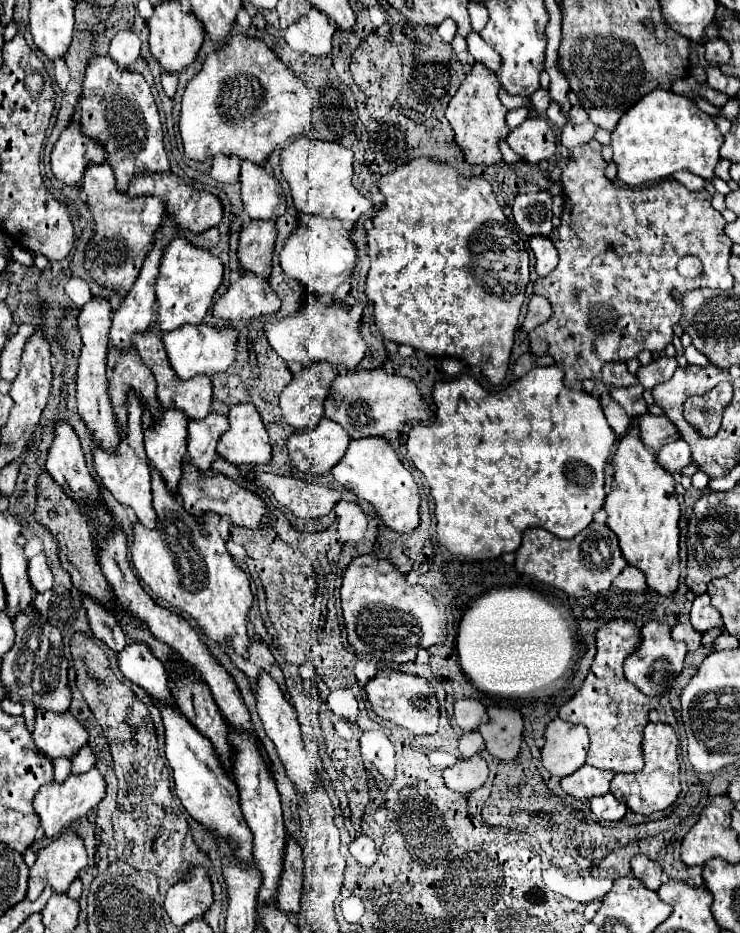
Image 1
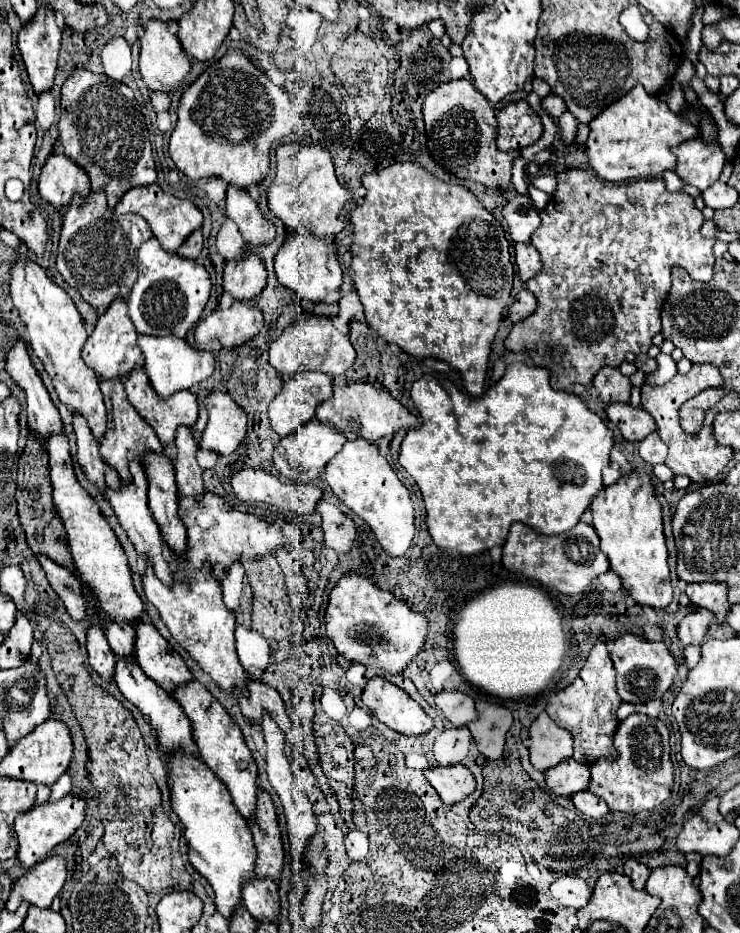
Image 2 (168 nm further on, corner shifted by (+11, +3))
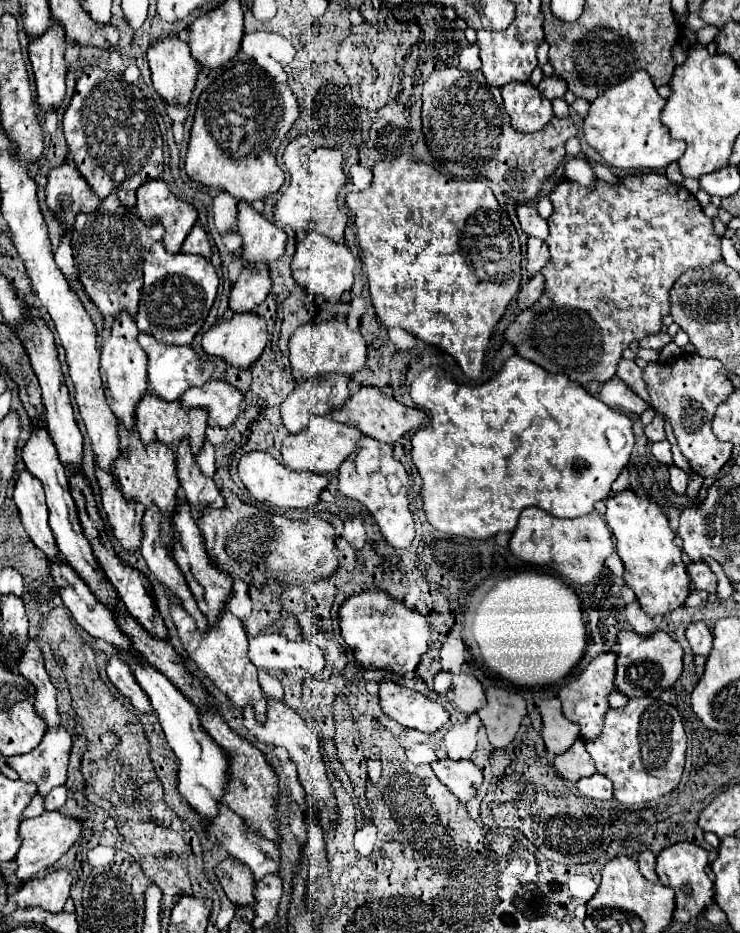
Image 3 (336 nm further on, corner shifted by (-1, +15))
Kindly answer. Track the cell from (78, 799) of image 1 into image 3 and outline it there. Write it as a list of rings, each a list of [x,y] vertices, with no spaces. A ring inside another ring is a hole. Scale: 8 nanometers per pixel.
[[[43,812],[39,818],[29,818],[25,822],[21,822],[19,826],[19,836],[21,836],[21,848],[17,852],[17,868],[15,868],[15,876],[19,878],[21,884],[37,878],[43,870],[51,868],[71,846],[73,842],[79,838],[81,834],[81,820],[59,814],[59,812]]]

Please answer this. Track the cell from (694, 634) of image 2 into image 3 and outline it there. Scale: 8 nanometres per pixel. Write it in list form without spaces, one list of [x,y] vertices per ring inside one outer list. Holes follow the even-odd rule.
[[[693,622],[687,630],[685,630],[685,636],[691,644],[691,650],[693,654],[701,654],[701,656],[707,656],[711,652],[711,642],[713,642],[713,636],[711,636],[711,630],[705,622]]]

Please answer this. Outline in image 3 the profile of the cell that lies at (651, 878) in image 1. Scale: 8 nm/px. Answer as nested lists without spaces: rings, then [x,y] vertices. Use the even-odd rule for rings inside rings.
[[[645,850],[645,852],[641,852],[641,856],[639,856],[639,870],[641,870],[641,874],[649,880],[649,882],[659,882],[659,878],[657,878],[657,874],[655,874],[655,854],[653,852],[649,852],[649,850]]]

